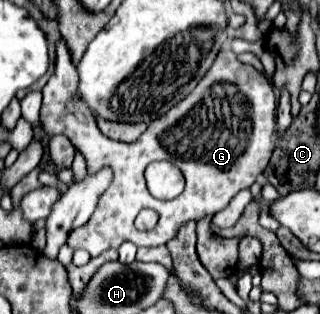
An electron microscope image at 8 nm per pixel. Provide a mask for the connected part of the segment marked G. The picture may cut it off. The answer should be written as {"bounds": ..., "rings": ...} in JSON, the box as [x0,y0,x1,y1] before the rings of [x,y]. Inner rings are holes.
{"bounds":[42,39,276,257],"rings":[[[58,39],[56,69],[42,89],[42,131],[48,137],[66,135],[74,149],[84,155],[88,173],[100,171],[102,167],[110,167],[114,173],[112,185],[100,195],[88,225],[74,229],[68,235],[68,245],[72,249],[86,249],[92,257],[98,257],[106,249],[118,249],[124,241],[132,241],[136,247],[166,245],[184,223],[200,221],[222,211],[238,191],[248,189],[256,177],[264,173],[272,157],[276,125],[274,87],[264,73],[256,71],[252,65],[240,63],[230,47],[222,47],[196,89],[166,115],[154,119],[134,143],[120,143],[102,135],[92,111],[88,111],[84,103],[78,103],[76,87],[76,65],[72,63],[64,39]],[[154,159],[176,163],[184,173],[186,189],[182,197],[158,201],[150,195],[144,181],[144,169]],[[142,209],[154,209],[160,215],[158,225],[148,233],[134,229],[134,219]]]}

